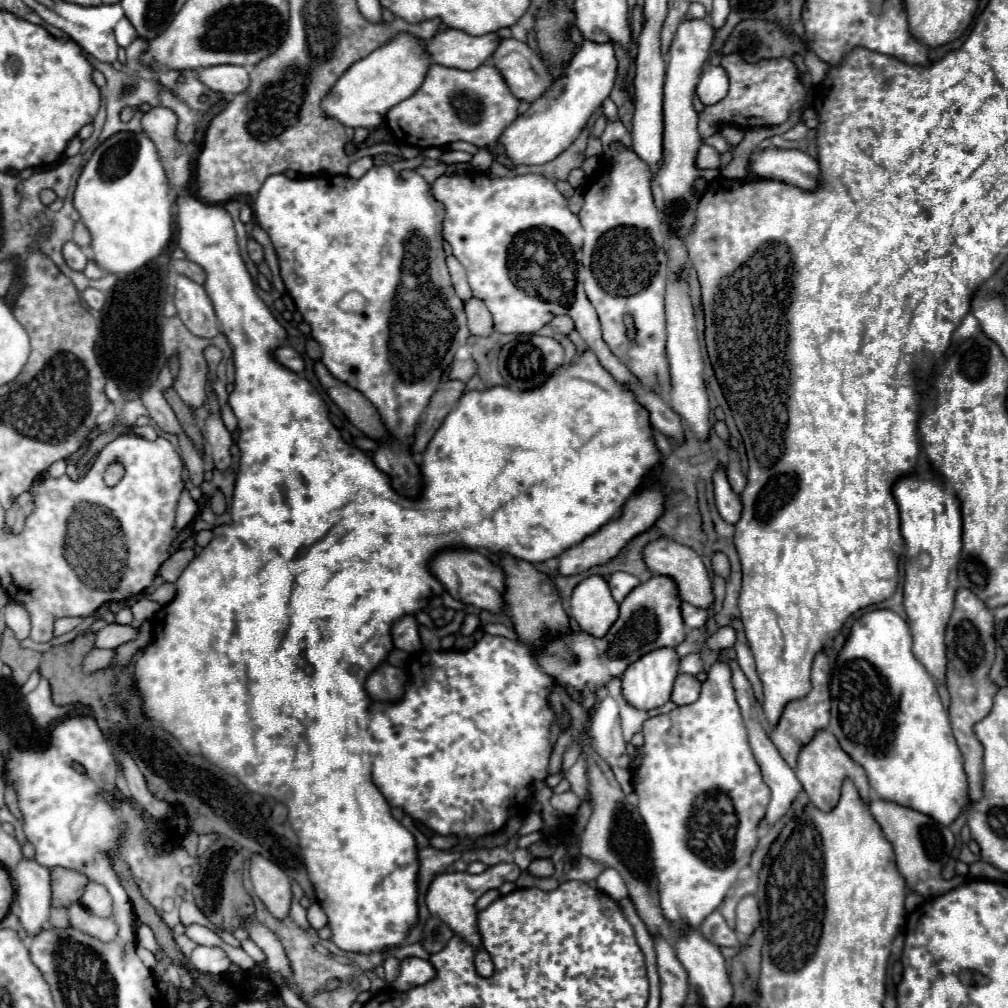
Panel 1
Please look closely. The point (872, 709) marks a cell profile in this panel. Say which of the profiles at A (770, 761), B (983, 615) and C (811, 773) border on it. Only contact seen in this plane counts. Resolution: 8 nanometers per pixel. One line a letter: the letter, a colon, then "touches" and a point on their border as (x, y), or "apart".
A: apart
B: touches (960, 752)
C: touches (852, 759)

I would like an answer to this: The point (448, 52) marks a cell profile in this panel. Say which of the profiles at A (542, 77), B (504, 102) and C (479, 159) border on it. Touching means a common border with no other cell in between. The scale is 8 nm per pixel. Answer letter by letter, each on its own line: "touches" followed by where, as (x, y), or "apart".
A: touches (494, 50)
B: touches (460, 69)
C: apart

